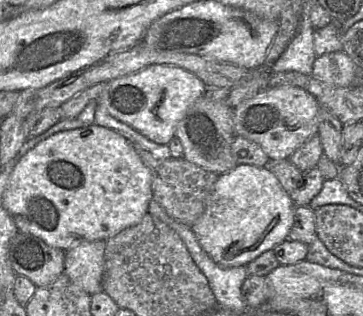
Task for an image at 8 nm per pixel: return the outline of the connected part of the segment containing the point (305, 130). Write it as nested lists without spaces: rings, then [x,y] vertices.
[[[267,87],[233,109],[235,135],[258,144],[271,161],[288,159],[310,137],[318,134],[319,109],[317,98],[303,88]]]

